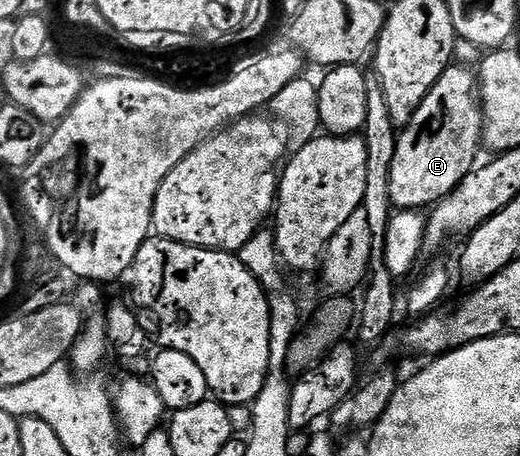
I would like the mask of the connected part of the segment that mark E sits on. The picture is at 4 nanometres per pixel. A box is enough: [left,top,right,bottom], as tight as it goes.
[388,63,483,210]

